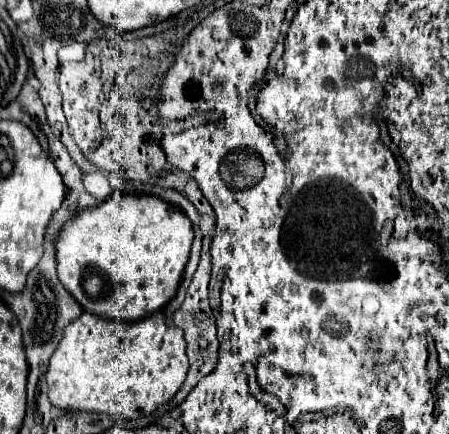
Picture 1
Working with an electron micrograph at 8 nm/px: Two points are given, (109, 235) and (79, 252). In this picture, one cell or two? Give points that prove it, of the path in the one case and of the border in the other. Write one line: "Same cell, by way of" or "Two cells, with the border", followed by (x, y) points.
Same cell, by way of (94, 242)

